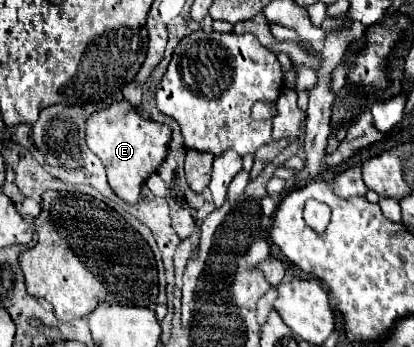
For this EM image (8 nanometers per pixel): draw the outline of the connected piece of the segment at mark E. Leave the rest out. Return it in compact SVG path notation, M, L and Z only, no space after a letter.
M113 102L109 108L93 112L85 122L85 142L97 154L107 170L109 186L127 204L137 204L141 186L165 162L171 140L171 128L153 120L143 120L127 102Z

